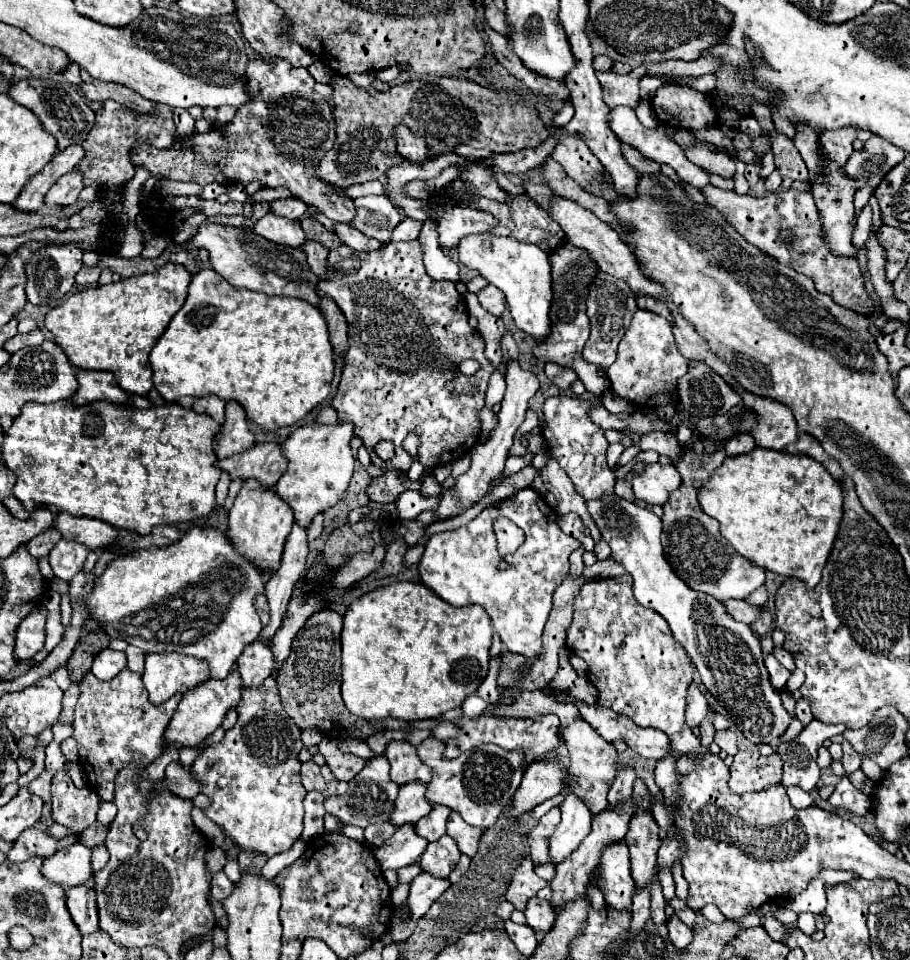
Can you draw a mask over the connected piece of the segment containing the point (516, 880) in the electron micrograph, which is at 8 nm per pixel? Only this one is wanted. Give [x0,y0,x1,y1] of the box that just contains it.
[507,856,547,910]

